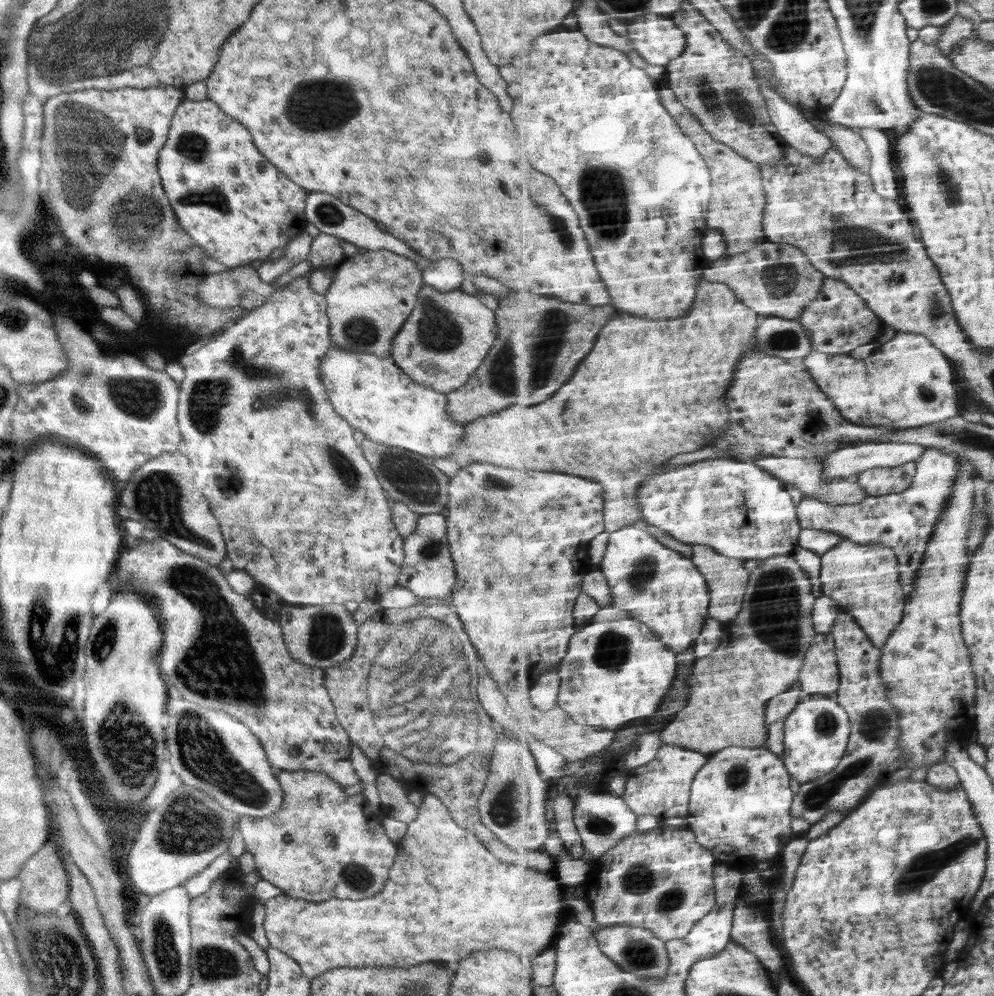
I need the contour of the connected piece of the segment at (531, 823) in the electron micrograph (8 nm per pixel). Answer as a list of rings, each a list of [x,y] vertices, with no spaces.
[[[497,727],[496,743],[493,746],[490,767],[488,767],[488,778],[486,786],[478,797],[478,816],[497,837],[514,852],[542,852],[547,850],[549,836],[555,835],[552,831],[552,823],[549,821],[551,814],[550,804],[554,795],[554,782],[542,776],[543,772],[538,767],[535,752],[532,752],[530,739],[527,748],[522,748],[522,740],[516,740],[516,736],[508,731],[502,732],[502,728]]]

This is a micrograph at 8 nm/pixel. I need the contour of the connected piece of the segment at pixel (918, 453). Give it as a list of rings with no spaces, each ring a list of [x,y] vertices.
[[[860,442],[844,444],[838,452],[820,457],[824,459],[824,479],[832,481],[838,477],[856,478],[864,471],[876,467],[896,468],[918,462],[926,452],[924,444]]]

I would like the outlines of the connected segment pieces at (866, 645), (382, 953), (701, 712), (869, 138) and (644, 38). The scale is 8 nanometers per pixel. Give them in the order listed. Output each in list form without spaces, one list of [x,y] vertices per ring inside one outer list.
[[[840,608],[833,633],[837,643],[842,684],[836,694],[840,704],[848,710],[852,720],[851,742],[848,755],[835,771],[801,784],[800,792],[794,798],[792,818],[805,818],[812,825],[822,822],[832,812],[855,811],[870,792],[888,784],[888,778],[911,761],[909,754],[903,754],[900,738],[904,729],[900,725],[900,709],[892,703],[888,692],[889,684],[883,678],[882,657],[885,650],[875,645],[867,630],[857,622],[850,611]]]
[[[426,793],[424,802],[418,807],[418,815],[414,821],[407,824],[408,828],[401,841],[397,842],[397,857],[394,864],[390,867],[390,878],[386,881],[384,888],[375,896],[369,897],[362,901],[351,901],[350,899],[328,899],[324,902],[310,902],[308,900],[288,897],[281,895],[272,899],[262,901],[264,905],[264,930],[269,940],[269,946],[278,948],[290,956],[296,964],[300,966],[304,976],[309,979],[320,976],[323,972],[332,970],[336,967],[362,967],[362,965],[388,965],[395,967],[410,967],[428,961],[448,962],[451,966],[455,965],[460,960],[468,958],[474,952],[486,952],[492,948],[500,948],[506,952],[512,952],[516,956],[528,957],[532,959],[540,956],[542,952],[556,943],[557,935],[560,931],[560,926],[564,924],[569,914],[572,912],[567,906],[567,901],[564,898],[564,886],[558,881],[554,873],[544,874],[543,870],[534,868],[532,865],[522,866],[512,863],[505,863],[498,860],[488,849],[482,845],[482,842],[465,828],[460,828],[456,824],[454,818],[450,816],[448,808],[436,798]]]
[[[793,554],[778,555],[761,562],[752,571],[744,611],[734,621],[723,624],[725,634],[722,645],[710,657],[697,660],[689,682],[691,700],[662,731],[664,744],[680,745],[681,748],[696,749],[712,756],[735,745],[759,748],[769,742],[770,730],[766,723],[768,702],[799,683],[808,650],[819,634],[813,620],[817,599],[810,574],[804,572],[802,564]]]
[[[876,127],[863,128],[862,137],[869,145],[872,158],[872,177],[877,193],[896,204],[906,199],[901,178],[896,168],[896,149],[890,134]]]
[[[642,16],[628,28],[634,49],[654,65],[667,67],[688,49],[688,36],[672,16]]]

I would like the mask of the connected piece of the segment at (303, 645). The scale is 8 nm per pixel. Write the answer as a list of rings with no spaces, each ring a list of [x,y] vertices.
[[[285,603],[277,622],[290,657],[322,671],[350,659],[357,646],[358,625],[342,604],[302,607]]]

